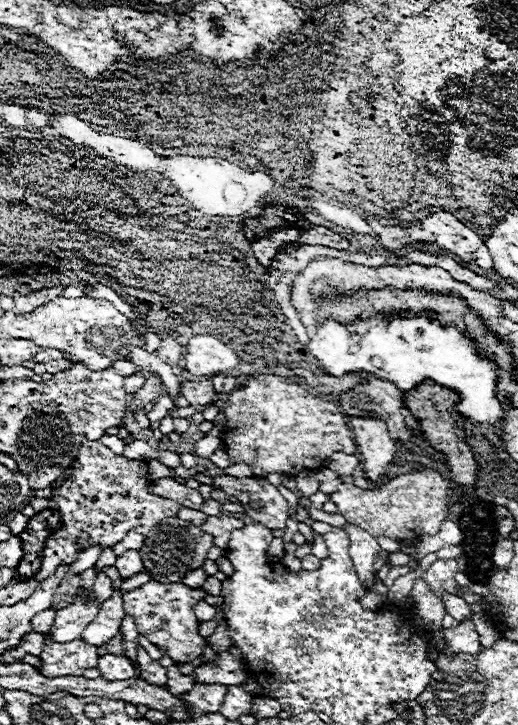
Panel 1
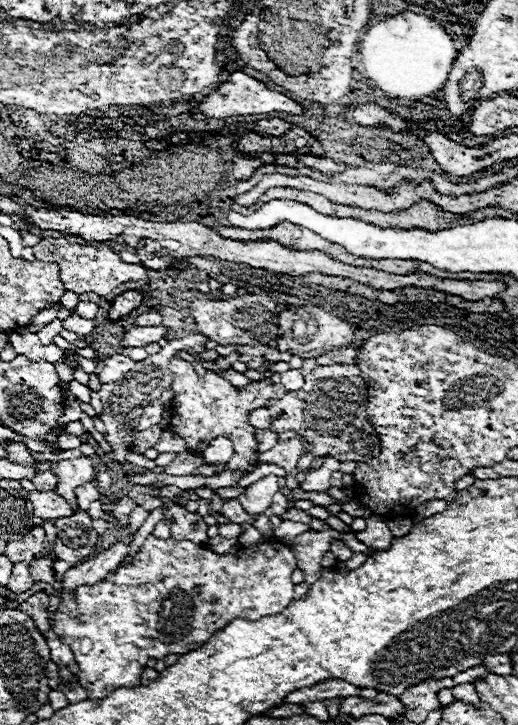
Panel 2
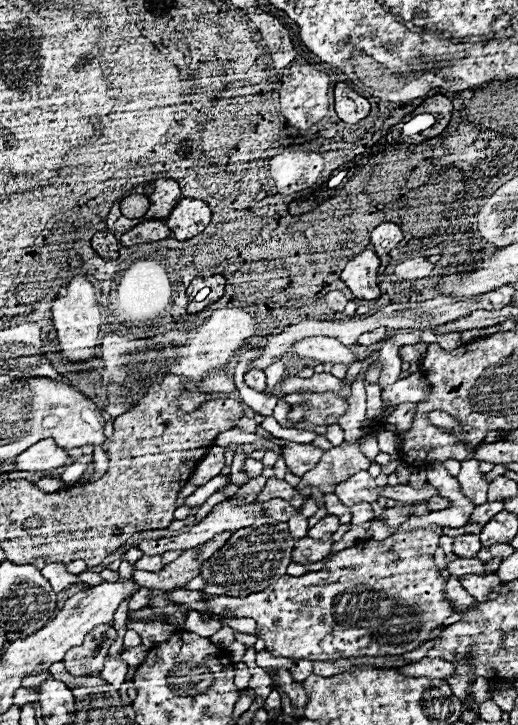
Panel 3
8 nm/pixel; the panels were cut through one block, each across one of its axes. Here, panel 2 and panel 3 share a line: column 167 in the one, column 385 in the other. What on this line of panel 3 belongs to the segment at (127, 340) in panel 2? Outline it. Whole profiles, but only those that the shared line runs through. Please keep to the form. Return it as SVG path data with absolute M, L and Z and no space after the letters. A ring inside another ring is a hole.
M378 328L378 330L374 330L374 332L366 332L366 334L362 334L358 342L364 344L364 346L368 346L368 344L382 342L384 338L386 338L386 328Z

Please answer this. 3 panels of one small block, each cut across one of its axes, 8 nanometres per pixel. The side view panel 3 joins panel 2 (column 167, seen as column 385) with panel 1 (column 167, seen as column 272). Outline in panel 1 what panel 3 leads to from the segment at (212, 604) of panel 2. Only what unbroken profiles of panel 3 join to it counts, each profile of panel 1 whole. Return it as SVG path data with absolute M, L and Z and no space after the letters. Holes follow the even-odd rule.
M150 580L140 588L126 592L124 612L134 618L136 630L140 636L146 636L164 656L170 656L174 662L190 662L202 654L204 638L198 634L198 618L194 616L194 606L202 602L208 594L194 590L180 582L156 582Z

